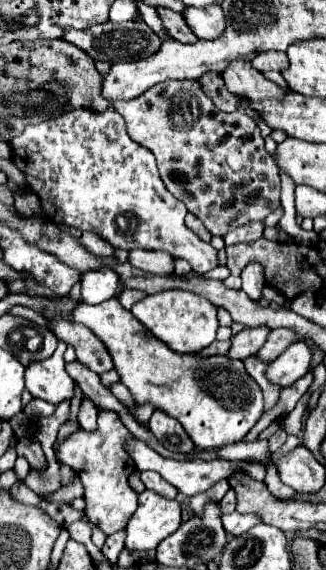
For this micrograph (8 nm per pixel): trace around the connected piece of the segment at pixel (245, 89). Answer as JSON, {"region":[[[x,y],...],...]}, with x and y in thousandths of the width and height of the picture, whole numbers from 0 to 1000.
{"region":[[[709,107],[678,135],[702,163],[758,167],[764,177],[801,177],[807,170],[868,170],[874,160],[813,139],[807,128],[776,121],[758,107]]]}

